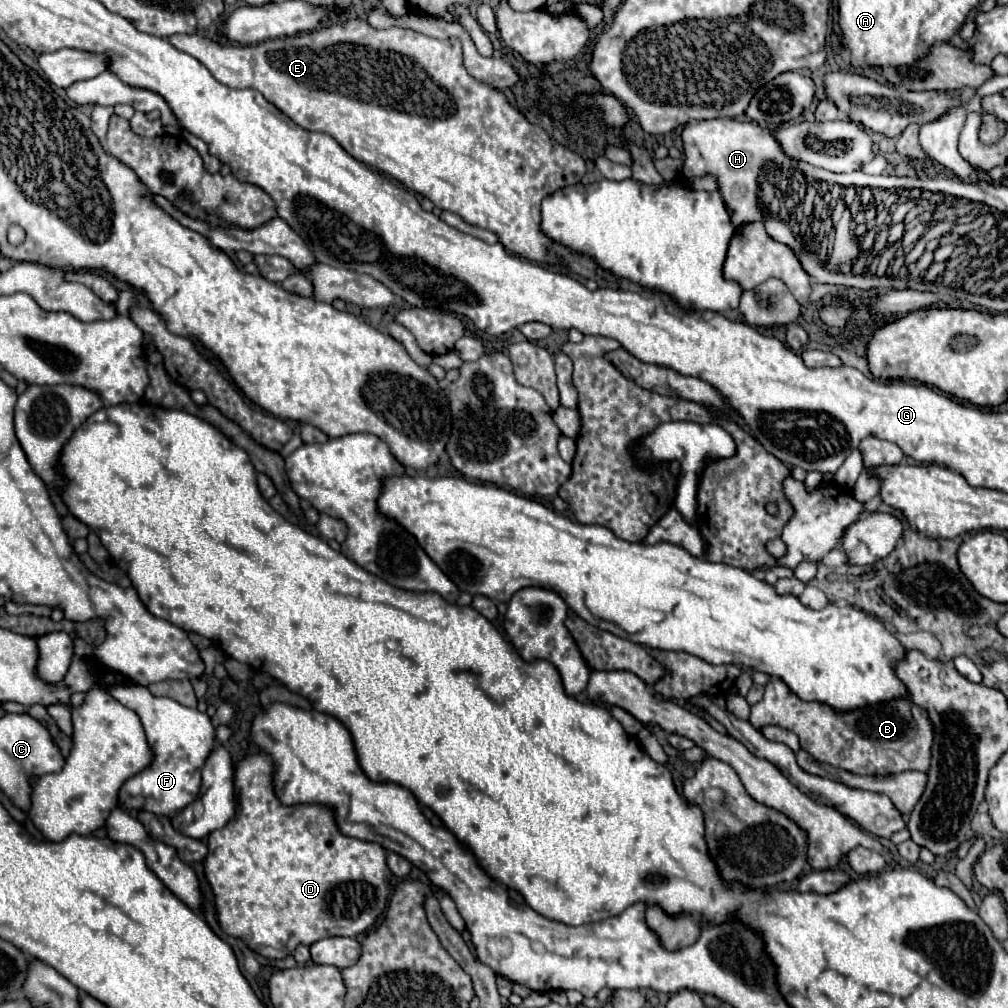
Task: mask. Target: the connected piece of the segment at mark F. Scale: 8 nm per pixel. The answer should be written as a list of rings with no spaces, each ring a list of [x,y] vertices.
[[[121,684],[109,688],[111,696],[117,698],[123,706],[131,708],[143,722],[147,742],[155,754],[153,764],[141,774],[129,778],[119,790],[119,806],[143,808],[147,800],[147,812],[173,818],[181,808],[191,804],[201,786],[201,766],[209,752],[213,750],[213,724],[207,714],[187,708],[167,696],[153,696],[145,686],[139,684]]]

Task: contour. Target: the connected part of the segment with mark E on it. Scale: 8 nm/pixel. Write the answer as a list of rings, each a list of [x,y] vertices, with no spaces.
[[[341,20],[341,22],[333,22],[331,26],[323,26],[319,30],[313,32],[303,32],[299,36],[293,38],[277,38],[277,40],[265,40],[259,44],[231,44],[231,42],[219,42],[213,38],[207,38],[203,34],[179,34],[179,36],[169,36],[169,42],[181,50],[191,54],[193,58],[197,58],[199,62],[203,62],[209,72],[213,74],[215,80],[219,80],[225,86],[231,88],[253,88],[259,90],[267,102],[271,102],[275,108],[279,108],[285,116],[289,116],[297,126],[305,128],[305,130],[321,130],[327,132],[329,136],[333,136],[347,154],[351,154],[353,158],[357,158],[359,162],[393,176],[395,180],[399,180],[403,186],[407,186],[409,190],[429,198],[437,208],[441,210],[449,210],[459,214],[467,224],[475,224],[481,228],[487,228],[491,232],[495,232],[499,236],[499,242],[513,254],[519,254],[527,260],[533,262],[547,262],[547,264],[563,264],[557,256],[553,256],[551,250],[551,238],[545,236],[545,232],[541,230],[541,200],[545,196],[555,194],[557,190],[571,186],[571,184],[579,184],[581,178],[585,176],[585,162],[581,156],[577,156],[575,152],[567,150],[565,146],[557,144],[555,140],[551,140],[547,136],[545,130],[533,126],[519,110],[515,110],[507,98],[497,92],[495,88],[483,84],[481,80],[473,78],[467,72],[463,64],[463,54],[461,54],[461,42],[457,38],[445,38],[445,40],[437,40],[431,36],[425,36],[421,32],[415,30],[407,30],[407,28],[373,28],[367,20]]]

